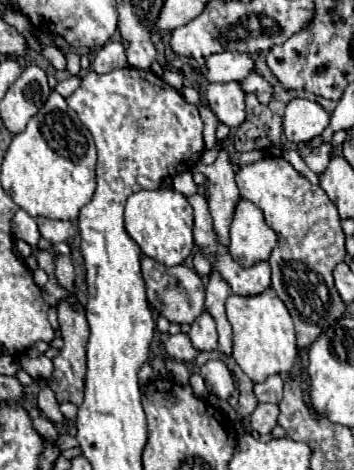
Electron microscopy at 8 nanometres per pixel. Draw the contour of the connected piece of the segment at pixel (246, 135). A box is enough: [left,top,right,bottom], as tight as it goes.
[233,94,283,152]

